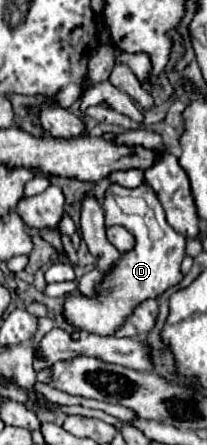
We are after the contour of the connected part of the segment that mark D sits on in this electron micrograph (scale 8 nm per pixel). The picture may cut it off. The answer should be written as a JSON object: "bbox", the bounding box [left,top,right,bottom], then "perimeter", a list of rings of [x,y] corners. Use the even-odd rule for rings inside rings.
{"bbox":[64,185,184,337],"perimeter":[[[112,185],[102,201],[104,211],[106,211],[106,228],[114,225],[126,227],[134,235],[134,247],[126,253],[120,255],[120,259],[104,273],[100,279],[94,297],[86,297],[80,293],[70,293],[64,301],[64,319],[78,331],[110,337],[114,335],[128,317],[132,317],[134,309],[148,301],[156,299],[170,287],[178,285],[182,281],[180,273],[180,263],[184,259],[184,235],[174,231],[166,217],[164,209],[154,197],[154,191],[148,185],[140,185],[136,189],[126,189],[122,185]],[[118,199],[144,199],[146,201],[146,211],[144,213],[126,213],[118,205]]]}

